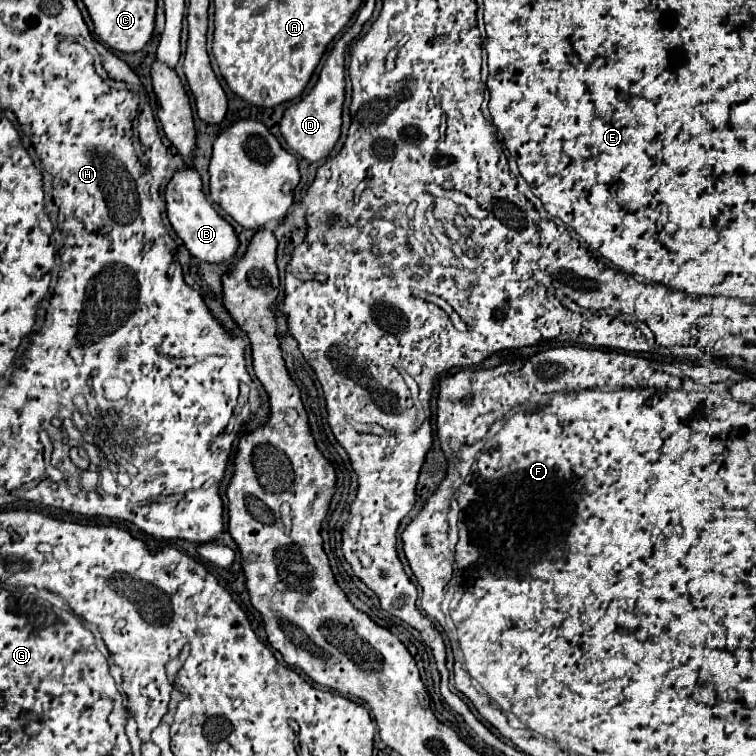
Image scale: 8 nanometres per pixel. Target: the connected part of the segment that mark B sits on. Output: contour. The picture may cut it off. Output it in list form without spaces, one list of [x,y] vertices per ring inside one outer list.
[[[184,168],[174,174],[174,178],[166,186],[166,212],[168,220],[178,234],[178,238],[184,242],[184,246],[190,250],[190,254],[202,262],[210,264],[222,264],[236,256],[240,242],[236,238],[234,228],[212,208],[208,198],[202,192],[202,180],[196,170]]]

